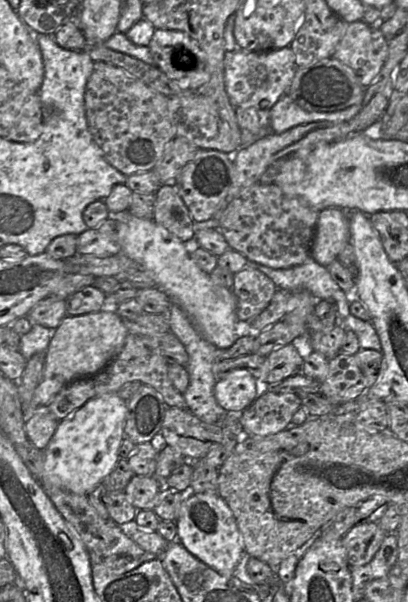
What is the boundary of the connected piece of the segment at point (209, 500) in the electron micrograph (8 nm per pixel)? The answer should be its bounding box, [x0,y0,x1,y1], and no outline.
[175,493,244,576]

